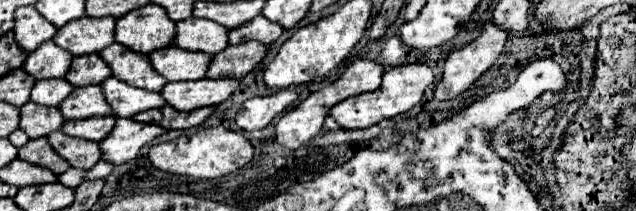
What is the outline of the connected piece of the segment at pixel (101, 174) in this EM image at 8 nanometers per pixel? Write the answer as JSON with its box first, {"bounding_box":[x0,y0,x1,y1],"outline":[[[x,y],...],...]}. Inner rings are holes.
{"bounding_box":[85,162,113,180],"outline":[[[99,162],[99,164],[95,164],[87,174],[85,174],[85,180],[103,180],[103,178],[107,178],[109,174],[111,174],[111,170],[113,170],[113,166],[107,166],[107,162]]]}

